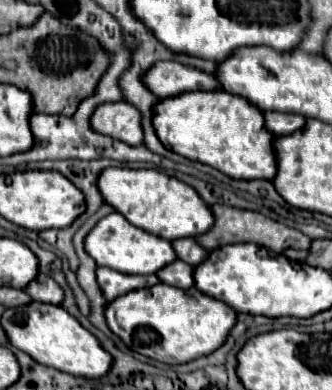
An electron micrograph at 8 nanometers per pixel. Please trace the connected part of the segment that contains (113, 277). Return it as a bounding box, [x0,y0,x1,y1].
[97,267,159,301]

